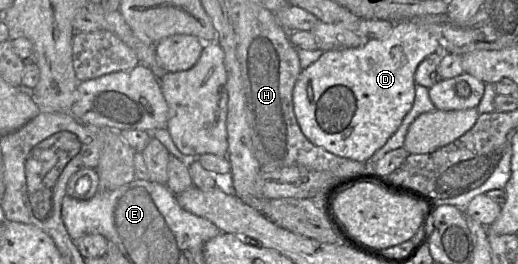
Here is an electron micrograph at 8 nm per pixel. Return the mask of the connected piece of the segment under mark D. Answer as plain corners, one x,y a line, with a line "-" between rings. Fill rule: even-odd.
402,20
395,23
391,34
385,39
365,39
364,44
360,47
324,51
318,60
301,71
293,89
294,112
302,132
313,144
322,147
330,153
355,161
368,161
371,156
394,134
406,114
412,108
415,99
416,85
414,74
417,66
428,55
438,51
440,51
440,43
438,39
412,20

